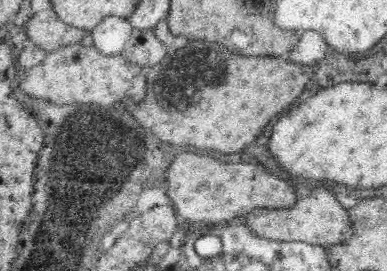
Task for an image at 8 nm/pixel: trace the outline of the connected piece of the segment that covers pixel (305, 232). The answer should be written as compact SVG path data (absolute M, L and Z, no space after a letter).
M316 184L311 193L299 198L294 206L288 208L260 207L251 210L244 217L259 232L277 240L306 241L310 244L332 246L348 240L354 233L353 216L341 205L335 192L326 189L326 184Z

